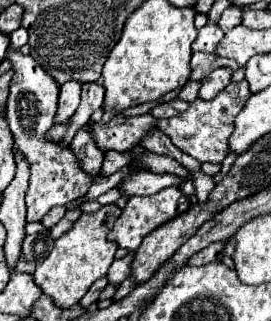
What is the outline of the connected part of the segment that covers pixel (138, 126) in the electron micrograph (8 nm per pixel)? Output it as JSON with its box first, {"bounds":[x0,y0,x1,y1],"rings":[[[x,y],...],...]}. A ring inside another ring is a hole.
{"bounds":[92,113,156,151],"rings":[[[150,113],[138,117],[114,117],[108,125],[92,123],[96,145],[102,151],[128,151],[136,147],[150,131],[156,129],[156,117]]]}

